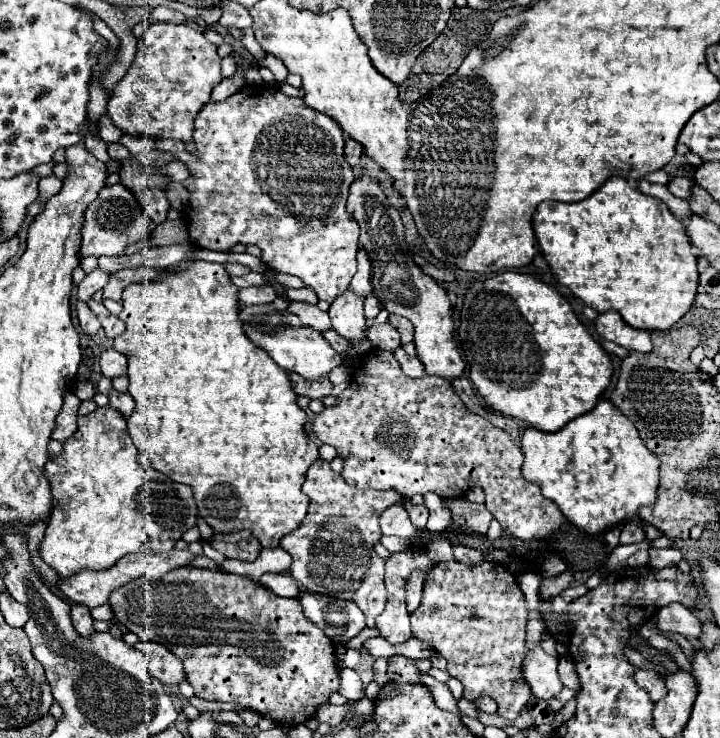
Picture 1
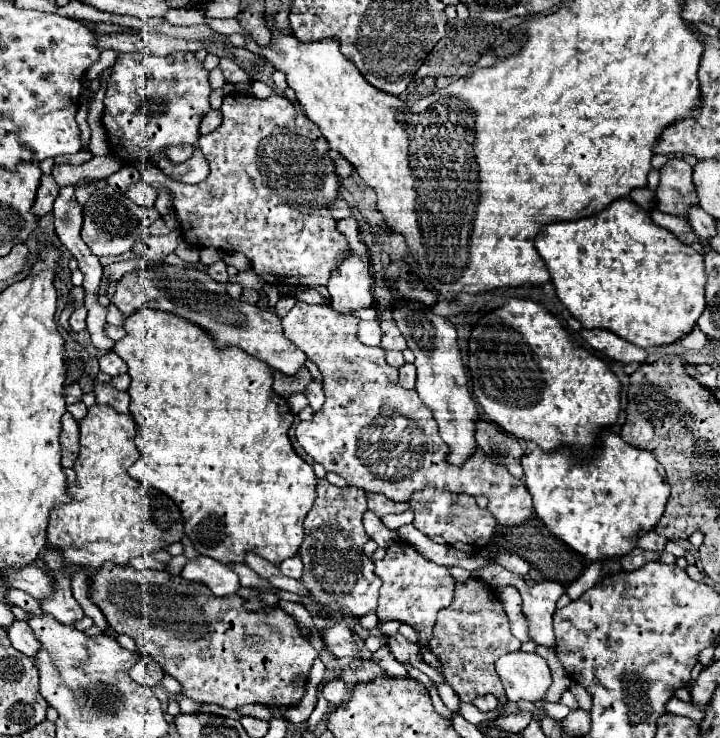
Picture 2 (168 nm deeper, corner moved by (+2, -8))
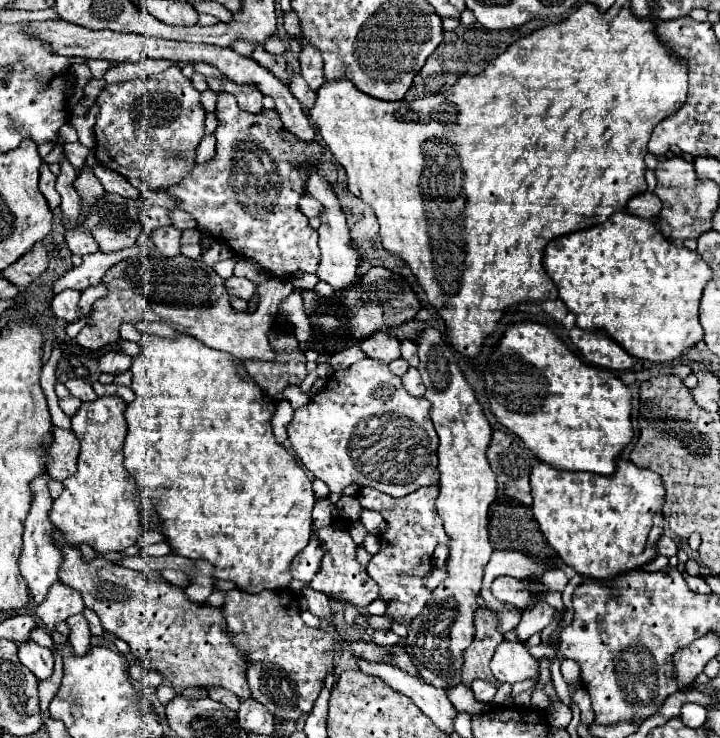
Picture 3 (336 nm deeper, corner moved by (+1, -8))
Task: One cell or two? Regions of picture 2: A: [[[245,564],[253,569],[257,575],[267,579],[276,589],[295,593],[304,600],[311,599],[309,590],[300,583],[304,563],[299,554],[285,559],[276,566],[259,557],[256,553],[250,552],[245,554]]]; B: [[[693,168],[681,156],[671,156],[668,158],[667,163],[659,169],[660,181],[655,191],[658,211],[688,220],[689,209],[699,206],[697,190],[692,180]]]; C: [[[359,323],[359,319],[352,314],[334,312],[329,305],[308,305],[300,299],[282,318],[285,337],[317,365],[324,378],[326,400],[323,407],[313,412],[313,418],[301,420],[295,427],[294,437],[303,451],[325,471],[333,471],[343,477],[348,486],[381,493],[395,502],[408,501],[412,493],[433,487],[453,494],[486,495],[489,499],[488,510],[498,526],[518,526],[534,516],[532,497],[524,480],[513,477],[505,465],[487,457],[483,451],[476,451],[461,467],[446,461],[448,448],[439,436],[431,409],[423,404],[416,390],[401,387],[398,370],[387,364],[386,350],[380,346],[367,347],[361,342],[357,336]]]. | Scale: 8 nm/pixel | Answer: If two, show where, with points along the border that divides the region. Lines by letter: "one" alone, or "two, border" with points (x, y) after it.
A: two, border (278, 565), (278, 568), (285, 575), (299, 580)
B: one
C: one

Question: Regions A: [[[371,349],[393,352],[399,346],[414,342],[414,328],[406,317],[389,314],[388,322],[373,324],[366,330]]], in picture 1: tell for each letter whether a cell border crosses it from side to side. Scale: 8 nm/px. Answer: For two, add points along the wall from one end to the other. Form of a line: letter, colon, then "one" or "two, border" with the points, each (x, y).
A: two, border (388, 321), (397, 331), (399, 341), (402, 344)

